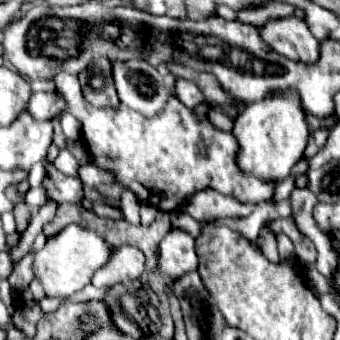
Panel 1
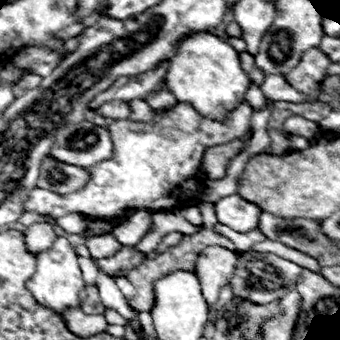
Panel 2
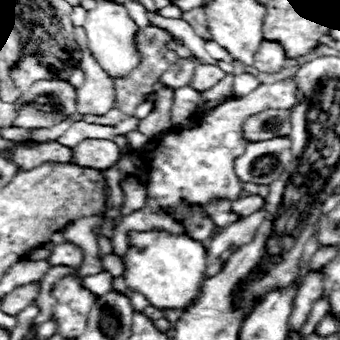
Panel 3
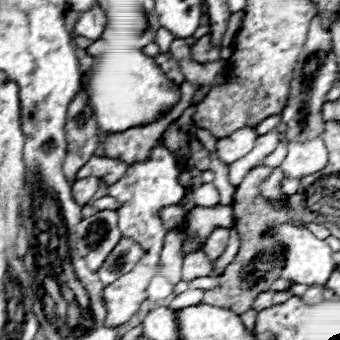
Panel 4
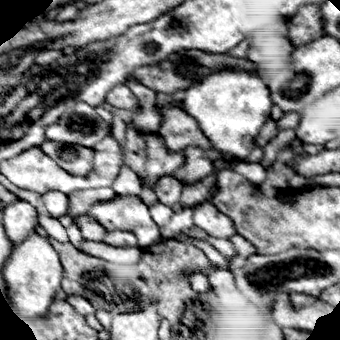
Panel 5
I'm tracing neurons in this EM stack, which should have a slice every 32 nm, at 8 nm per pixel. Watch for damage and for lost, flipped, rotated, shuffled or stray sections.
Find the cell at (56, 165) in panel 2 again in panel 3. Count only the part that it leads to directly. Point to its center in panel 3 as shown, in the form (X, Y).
(269, 124)

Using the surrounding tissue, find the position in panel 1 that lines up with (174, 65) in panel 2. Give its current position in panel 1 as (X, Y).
(256, 109)

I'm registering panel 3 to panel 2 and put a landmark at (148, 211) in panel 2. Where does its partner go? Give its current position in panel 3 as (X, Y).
(176, 124)

